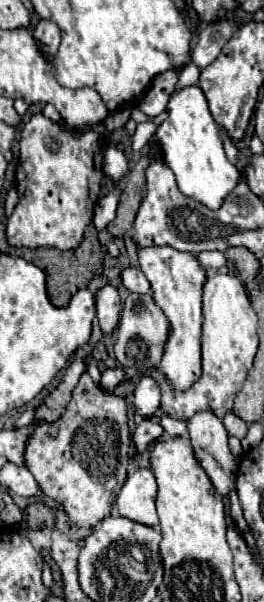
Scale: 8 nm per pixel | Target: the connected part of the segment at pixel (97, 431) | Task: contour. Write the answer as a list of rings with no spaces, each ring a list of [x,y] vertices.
[[[84,372],[72,390],[72,400],[64,414],[56,422],[34,426],[24,458],[42,494],[62,504],[78,528],[90,530],[112,512],[116,492],[126,480],[130,446],[126,400],[106,392]]]

